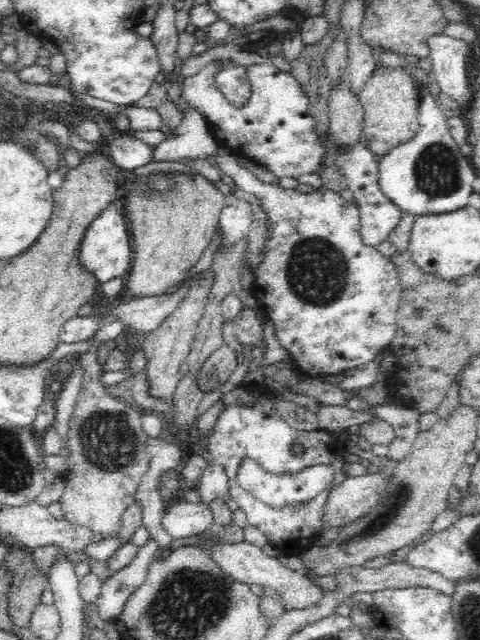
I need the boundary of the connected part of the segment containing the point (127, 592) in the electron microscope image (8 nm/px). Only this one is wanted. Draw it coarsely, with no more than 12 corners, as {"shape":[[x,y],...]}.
{"shape":[[151,541],[103,581],[94,605],[105,621],[121,616],[145,582],[157,550]]}

